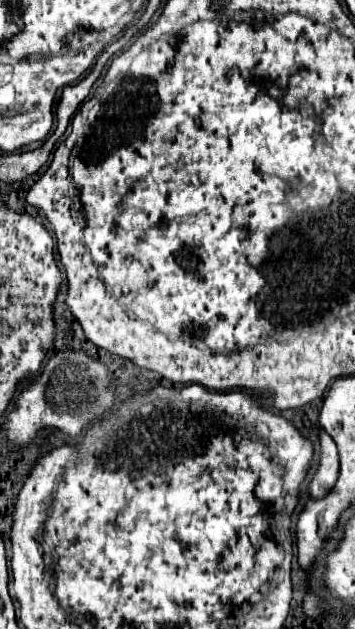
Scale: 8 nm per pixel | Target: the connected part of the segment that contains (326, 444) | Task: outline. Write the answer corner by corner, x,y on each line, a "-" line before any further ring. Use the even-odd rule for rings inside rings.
320,430
318,440
320,440
320,462
318,462
318,468
310,480
310,496
314,496
314,498
328,494
332,490
334,482
338,480
336,444
324,430

